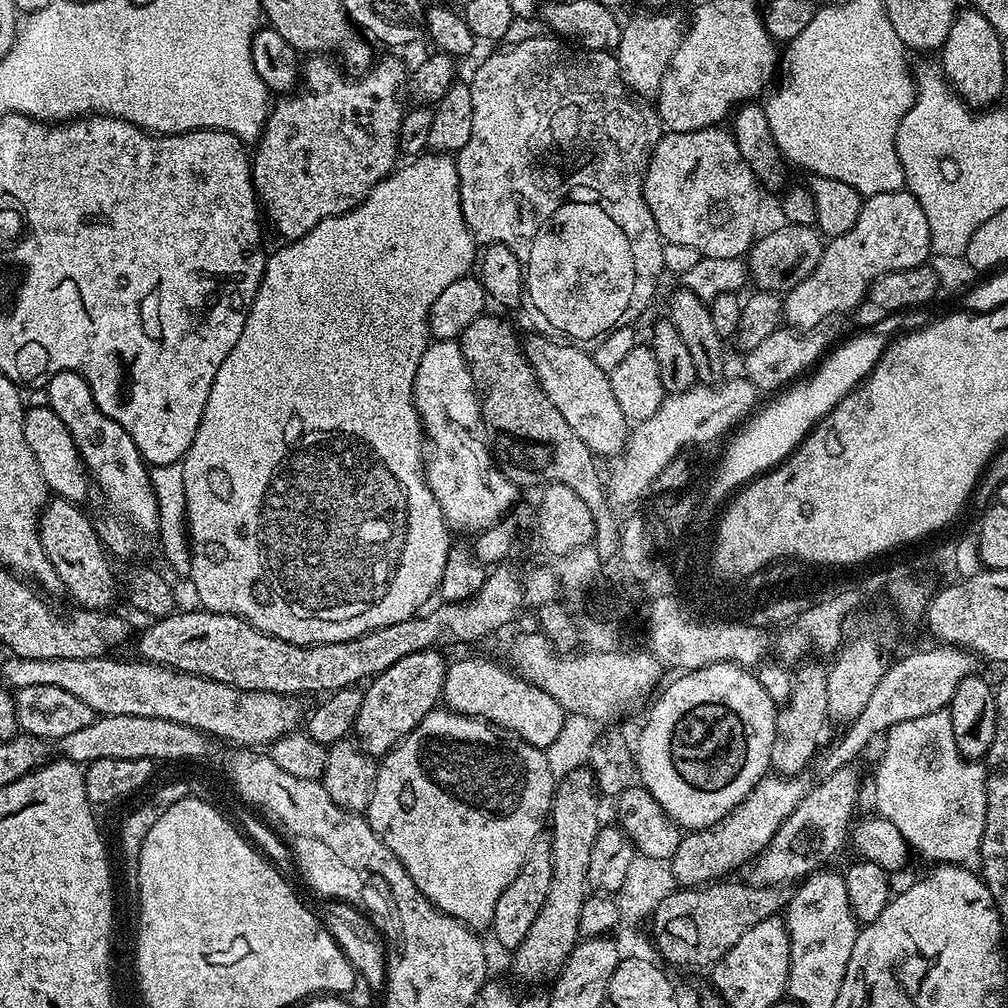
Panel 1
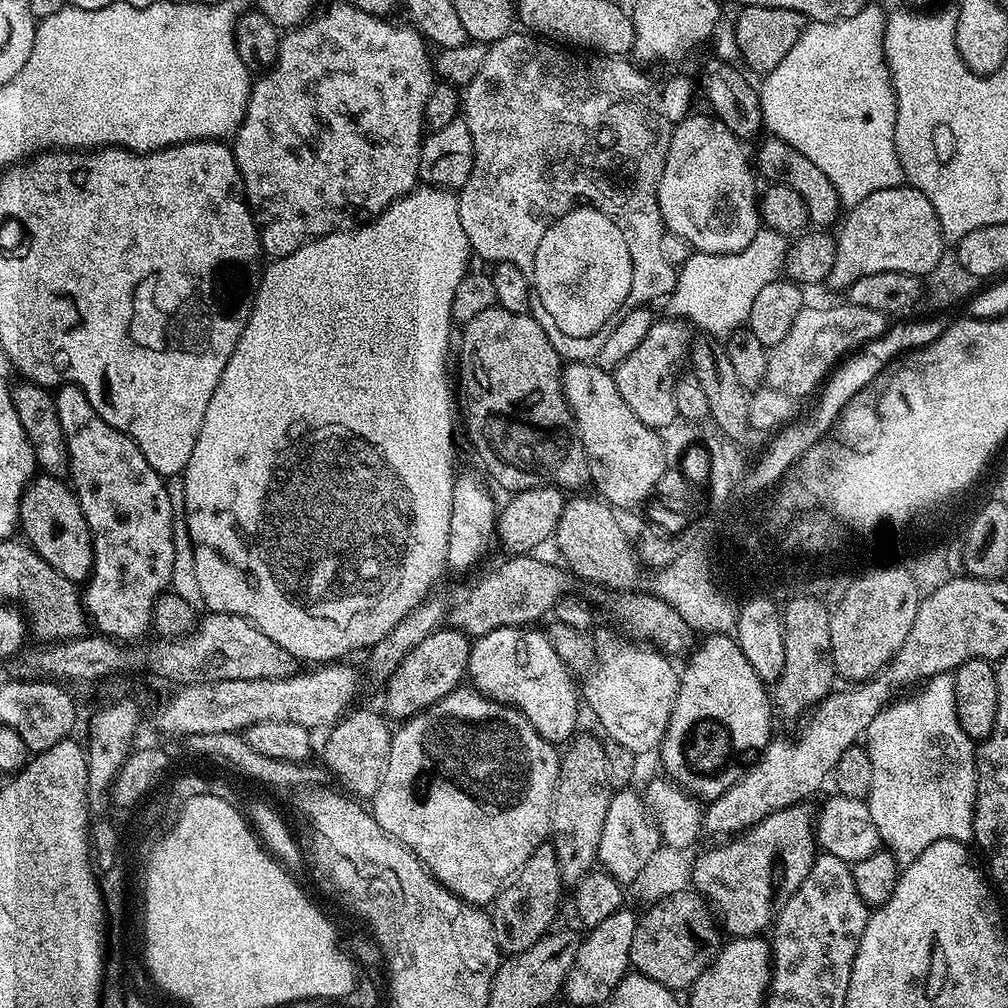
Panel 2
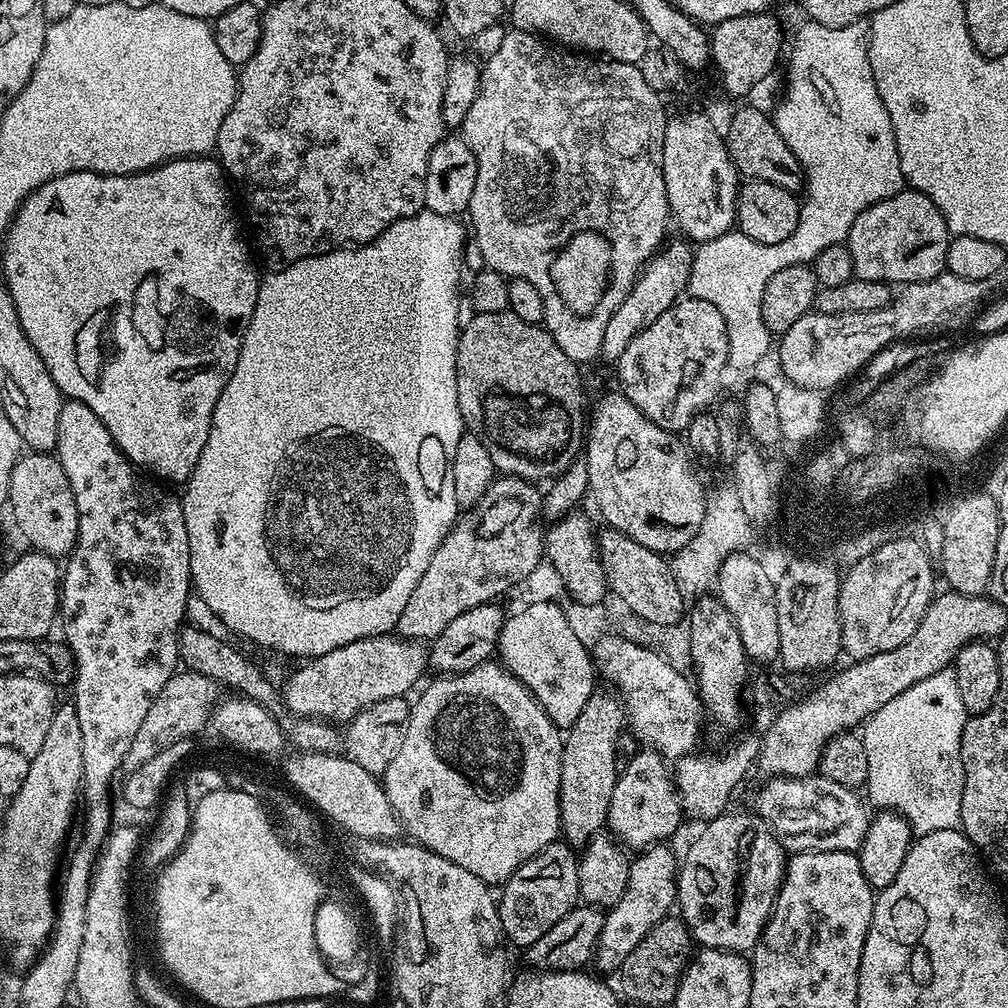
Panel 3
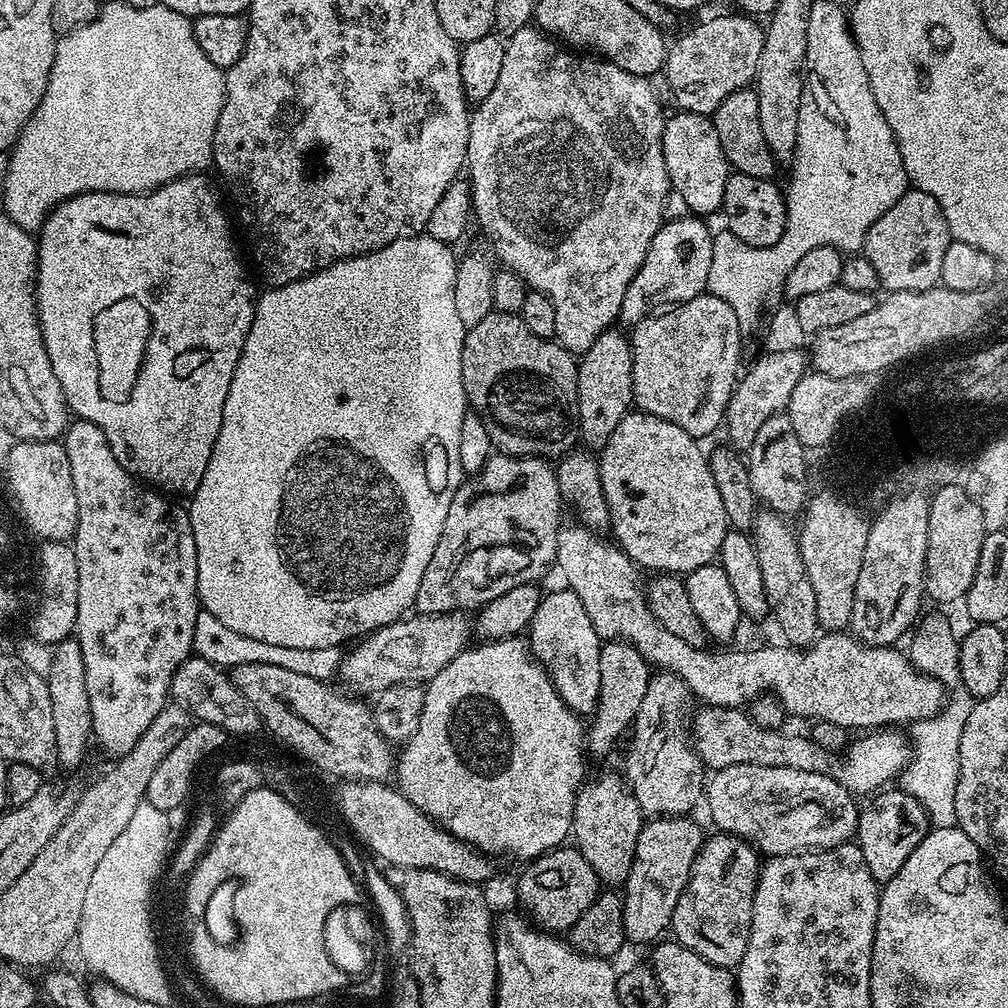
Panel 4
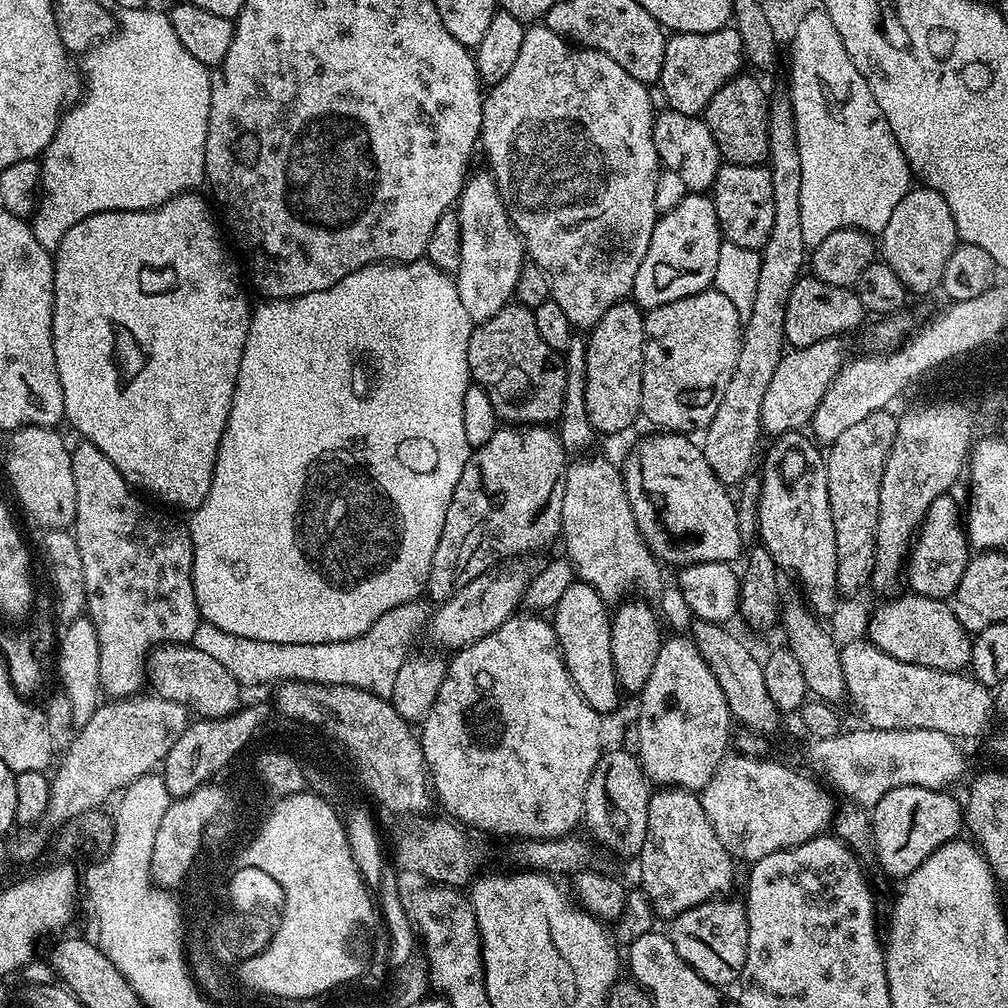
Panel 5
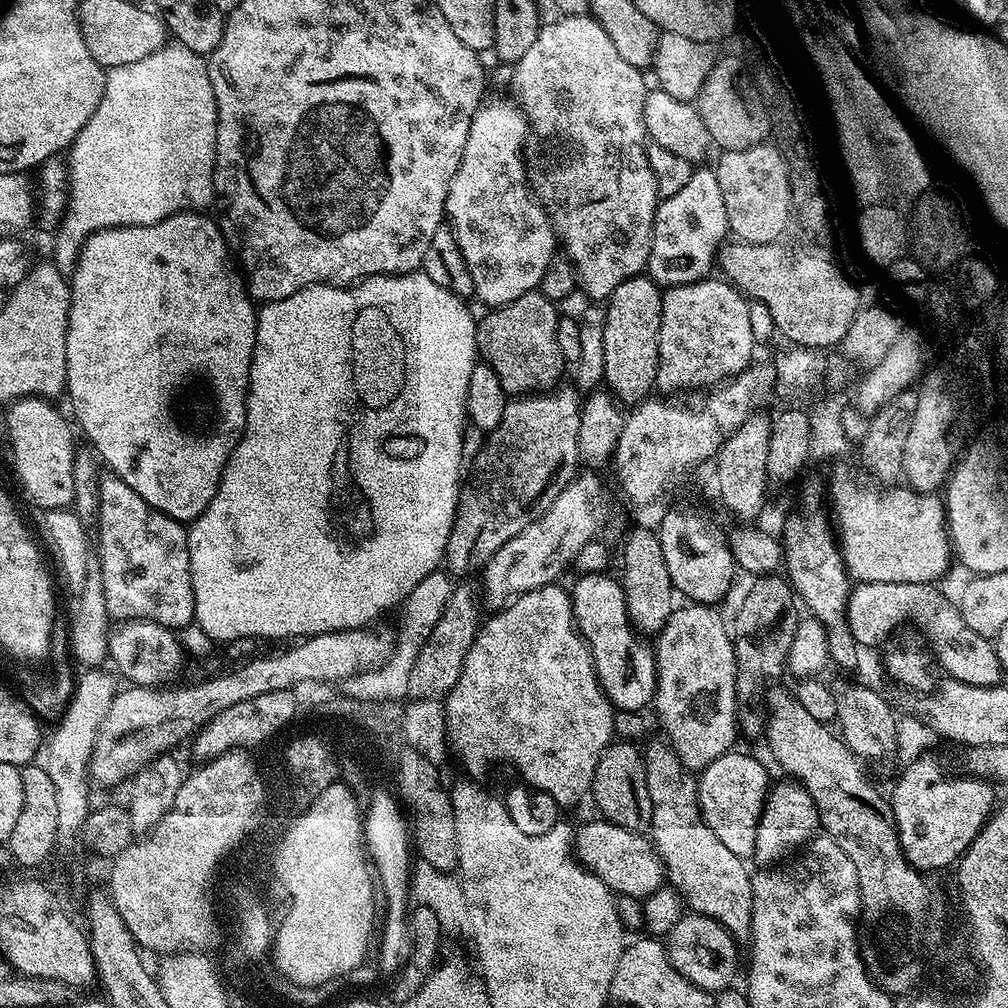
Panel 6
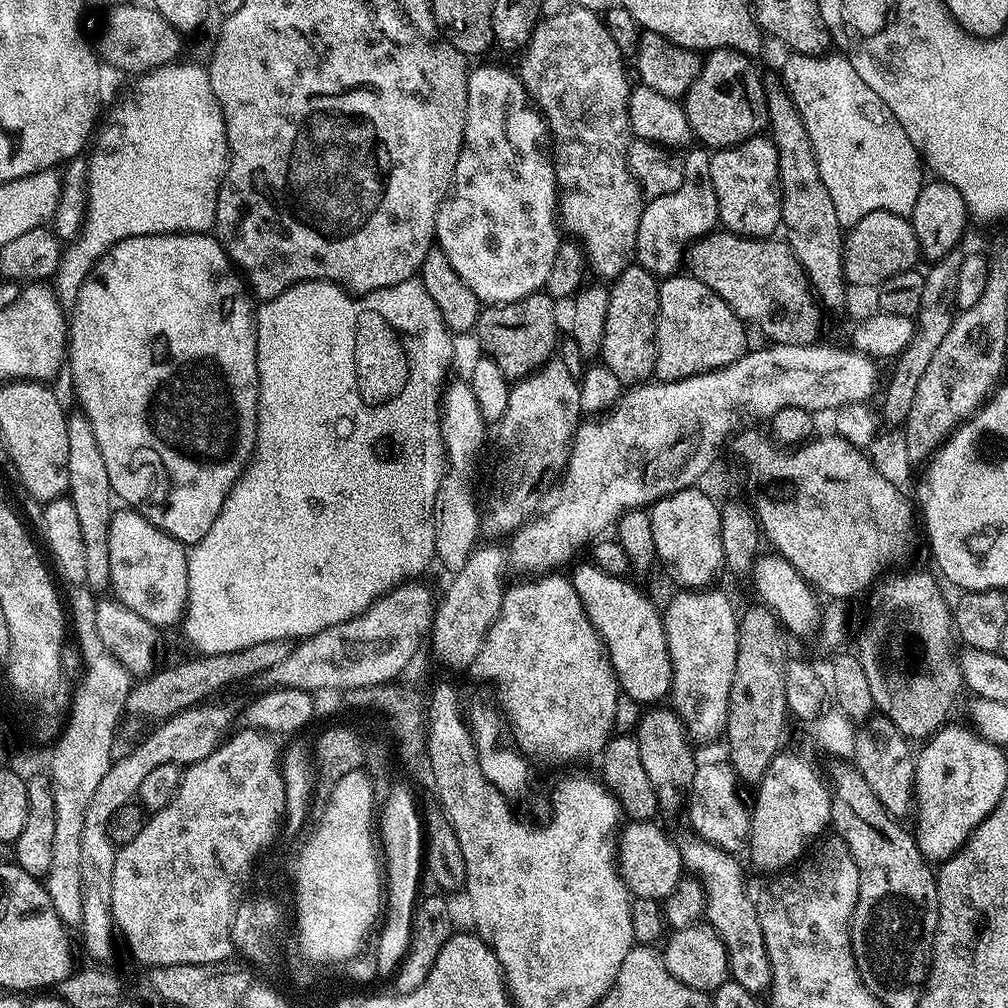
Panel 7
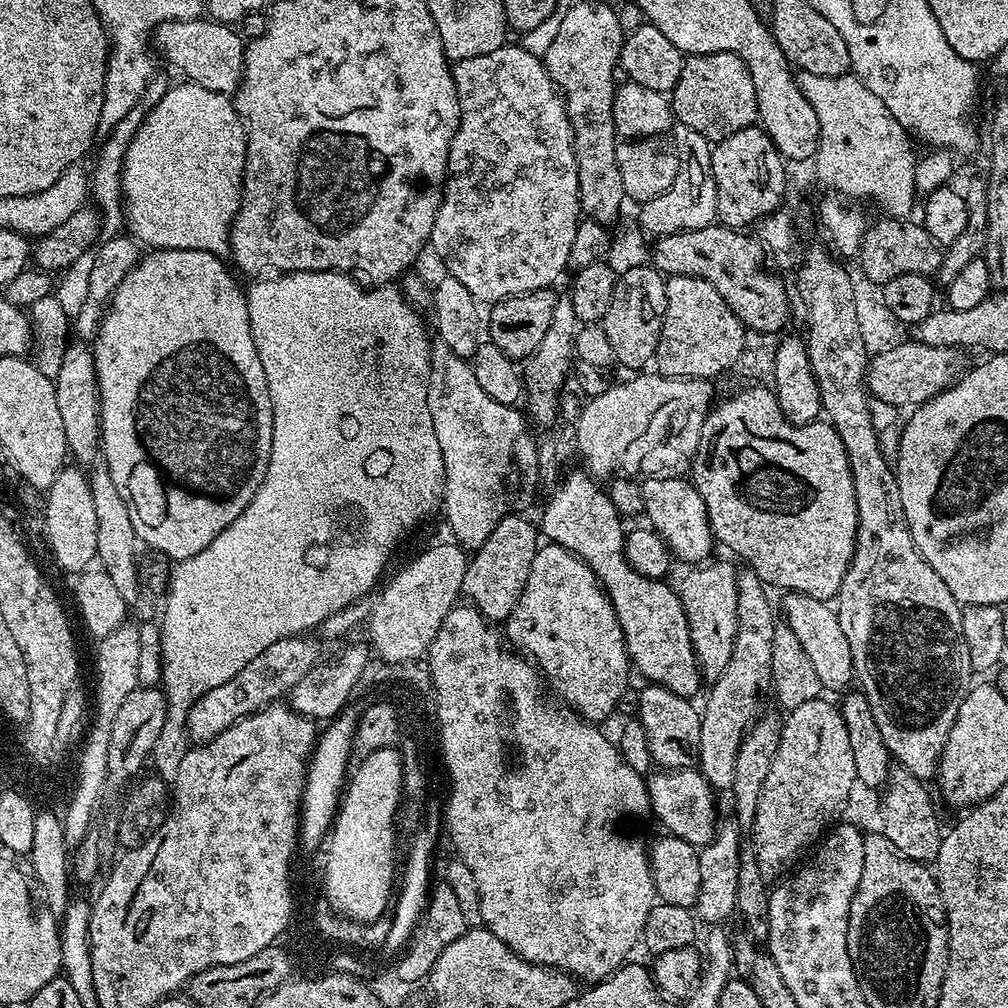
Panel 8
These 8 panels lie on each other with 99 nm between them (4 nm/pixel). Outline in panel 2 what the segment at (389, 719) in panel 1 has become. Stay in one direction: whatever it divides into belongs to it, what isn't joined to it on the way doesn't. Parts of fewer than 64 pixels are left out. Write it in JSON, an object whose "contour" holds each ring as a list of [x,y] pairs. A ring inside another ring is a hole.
{"contour":[[[441,626],[430,634],[430,638],[422,638],[422,642],[418,642],[418,646],[414,646],[414,650],[402,658],[398,670],[394,670],[384,685],[383,711],[393,721],[403,722],[409,716],[417,716],[431,704],[437,704],[443,696],[449,696],[455,688],[465,683],[471,650],[472,640],[451,626]]]}

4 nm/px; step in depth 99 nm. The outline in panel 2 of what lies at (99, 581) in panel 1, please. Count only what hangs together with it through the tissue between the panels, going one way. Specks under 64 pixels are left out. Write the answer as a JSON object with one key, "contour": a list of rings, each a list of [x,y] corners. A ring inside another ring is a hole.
{"contour":[[[47,474],[37,475],[28,483],[20,499],[19,531],[23,539],[31,544],[34,551],[41,556],[47,564],[54,566],[58,574],[77,582],[87,581],[92,573],[92,531],[88,529],[86,518],[82,514],[82,506],[78,502],[76,493],[67,483],[63,484],[60,476]]]}

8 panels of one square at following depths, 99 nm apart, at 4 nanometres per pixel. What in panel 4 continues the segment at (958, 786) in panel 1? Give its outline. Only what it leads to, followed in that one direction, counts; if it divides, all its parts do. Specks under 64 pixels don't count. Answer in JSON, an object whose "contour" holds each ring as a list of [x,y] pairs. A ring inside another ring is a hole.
{"contour":[[[924,628],[920,637],[906,648],[906,655],[915,668],[934,676],[950,693],[939,714],[911,725],[910,759],[898,777],[899,787],[910,794],[928,811],[928,819],[935,827],[951,828],[956,823],[954,790],[958,786],[958,742],[966,718],[970,718],[974,698],[960,680],[960,640],[952,628]]]}

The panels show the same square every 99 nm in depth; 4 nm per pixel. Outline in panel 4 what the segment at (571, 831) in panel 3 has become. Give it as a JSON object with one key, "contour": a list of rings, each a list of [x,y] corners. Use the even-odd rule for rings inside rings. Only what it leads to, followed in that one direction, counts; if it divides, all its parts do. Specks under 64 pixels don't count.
{"contour":[[[618,639],[601,643],[598,670],[600,689],[596,711],[586,728],[586,748],[591,755],[593,752],[596,756],[604,756],[611,750],[612,743],[623,732],[625,735],[629,731],[632,721],[636,719],[638,706],[642,706],[642,698],[650,679],[650,665],[632,644]]]}

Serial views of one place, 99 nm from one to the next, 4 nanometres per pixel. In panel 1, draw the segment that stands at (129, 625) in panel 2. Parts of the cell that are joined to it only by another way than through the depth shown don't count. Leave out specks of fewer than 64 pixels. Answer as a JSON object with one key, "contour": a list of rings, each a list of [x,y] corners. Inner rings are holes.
{"contour":[[[59,372],[48,379],[47,407],[62,418],[62,426],[70,430],[74,437],[74,446],[88,468],[91,483],[100,491],[104,499],[104,508],[108,517],[99,521],[100,542],[117,561],[128,560],[136,556],[148,544],[150,538],[156,536],[158,530],[158,502],[154,498],[152,483],[148,477],[150,468],[144,463],[138,446],[134,446],[134,438],[114,422],[94,402],[94,394],[77,372]]]}

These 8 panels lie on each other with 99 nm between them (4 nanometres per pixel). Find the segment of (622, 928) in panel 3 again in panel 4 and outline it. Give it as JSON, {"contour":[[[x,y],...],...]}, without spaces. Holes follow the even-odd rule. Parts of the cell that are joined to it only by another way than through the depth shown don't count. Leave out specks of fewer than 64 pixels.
{"contour":[[[658,816],[649,819],[641,827],[632,869],[627,882],[622,885],[624,934],[631,943],[633,940],[636,944],[649,943],[648,945],[651,945],[663,937],[660,936],[663,932],[667,933],[671,929],[674,906],[678,906],[678,898],[684,893],[684,887],[688,885],[696,856],[700,853],[700,848],[703,846],[705,839],[705,829],[696,825],[688,816]]]}

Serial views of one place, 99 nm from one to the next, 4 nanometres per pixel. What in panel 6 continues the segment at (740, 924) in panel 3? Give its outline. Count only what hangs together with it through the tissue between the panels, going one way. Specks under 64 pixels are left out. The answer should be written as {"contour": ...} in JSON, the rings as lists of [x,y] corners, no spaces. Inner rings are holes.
{"contour":[[[686,914],[678,922],[678,926],[674,926],[674,930],[668,932],[666,947],[668,957],[674,967],[702,991],[715,994],[737,983],[736,971],[739,968],[741,971],[742,968],[742,960],[740,964],[740,956],[736,953],[738,941],[714,917],[703,914]]]}

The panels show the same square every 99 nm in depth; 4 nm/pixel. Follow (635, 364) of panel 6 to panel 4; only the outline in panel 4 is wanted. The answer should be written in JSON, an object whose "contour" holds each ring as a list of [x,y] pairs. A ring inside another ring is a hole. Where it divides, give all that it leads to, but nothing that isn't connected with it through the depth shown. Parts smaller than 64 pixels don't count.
{"contour":[[[617,330],[602,335],[579,357],[576,365],[576,393],[578,394],[579,439],[589,449],[603,449],[604,443],[614,434],[618,422],[634,404],[632,395],[632,342]]]}

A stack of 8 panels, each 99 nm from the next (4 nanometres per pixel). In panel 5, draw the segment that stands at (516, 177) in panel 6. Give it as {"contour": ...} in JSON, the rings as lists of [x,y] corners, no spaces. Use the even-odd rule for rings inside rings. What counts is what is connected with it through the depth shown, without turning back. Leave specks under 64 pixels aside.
{"contour":[[[485,170],[477,176],[472,174],[465,179],[458,201],[458,215],[462,230],[462,250],[460,269],[454,276],[456,289],[472,321],[489,320],[516,295],[518,278],[526,267],[524,237],[513,224],[501,185],[496,183],[491,171]]]}

